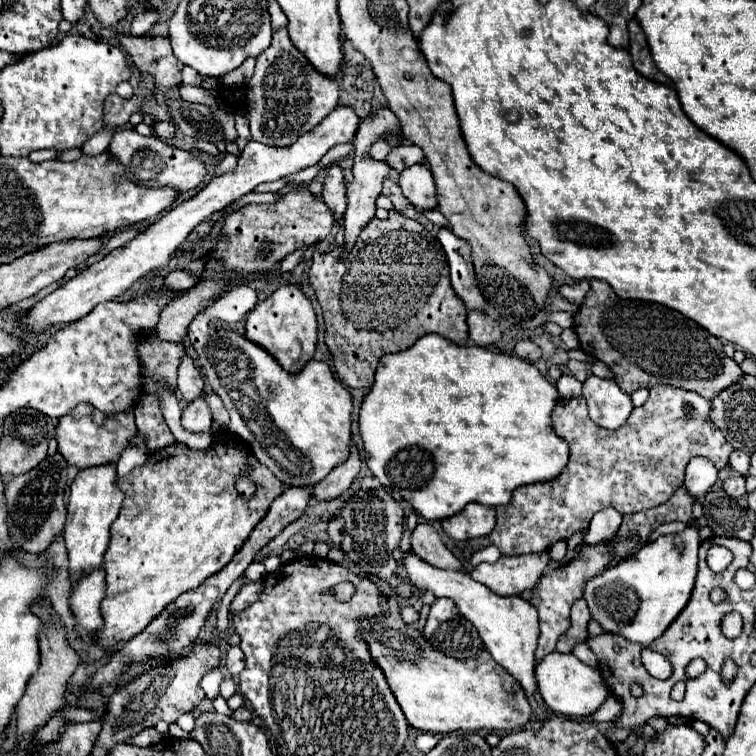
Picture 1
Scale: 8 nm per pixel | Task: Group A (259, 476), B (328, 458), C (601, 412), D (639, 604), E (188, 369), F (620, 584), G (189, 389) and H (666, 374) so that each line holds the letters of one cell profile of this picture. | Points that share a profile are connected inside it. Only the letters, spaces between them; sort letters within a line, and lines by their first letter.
A
B
C
D F
E G
H

